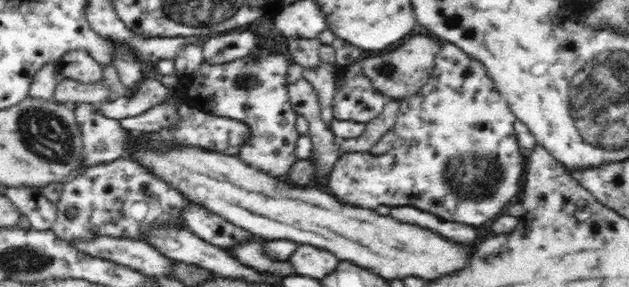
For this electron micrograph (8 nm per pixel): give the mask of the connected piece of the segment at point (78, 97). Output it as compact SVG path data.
M59 78L52 101L60 104L91 103L100 104L106 101L109 89L102 82L83 84L69 78Z

